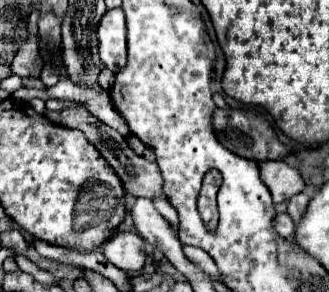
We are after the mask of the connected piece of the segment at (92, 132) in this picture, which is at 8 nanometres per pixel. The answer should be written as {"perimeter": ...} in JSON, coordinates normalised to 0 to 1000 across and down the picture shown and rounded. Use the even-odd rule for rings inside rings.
{"perimeter":[[[228,353],[228,366],[204,366],[204,373],[185,373],[185,380],[137,380],[137,394],[173,421],[173,428],[198,428],[198,435],[234,435],[240,449],[252,449],[252,462],[264,469],[264,483],[277,497],[295,503],[295,517],[319,538],[319,551],[350,579],[350,592],[362,599],[380,654],[392,654],[404,675],[495,675],[495,654],[489,654],[489,592],[483,592],[483,572],[471,558],[453,558],[441,551],[429,531],[416,531],[380,483],[380,469],[368,469],[350,442],[337,442],[331,428],[319,428],[313,414],[289,408],[289,394],[271,387],[271,373],[246,353]]]}

